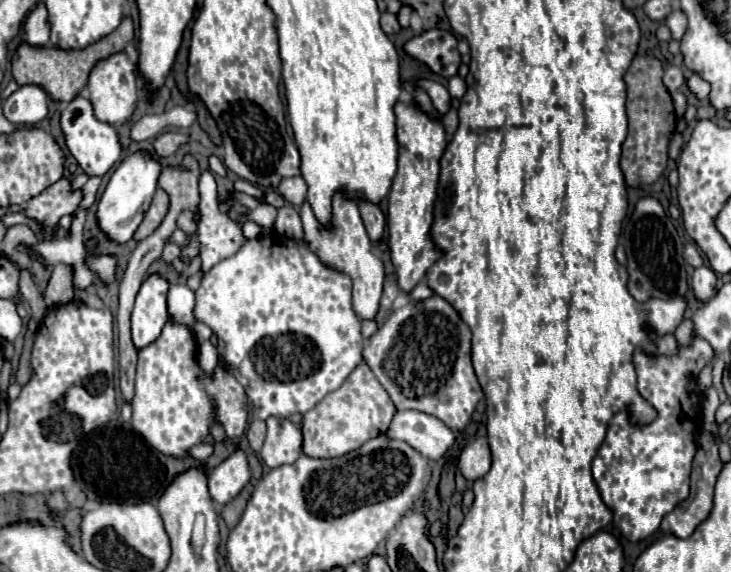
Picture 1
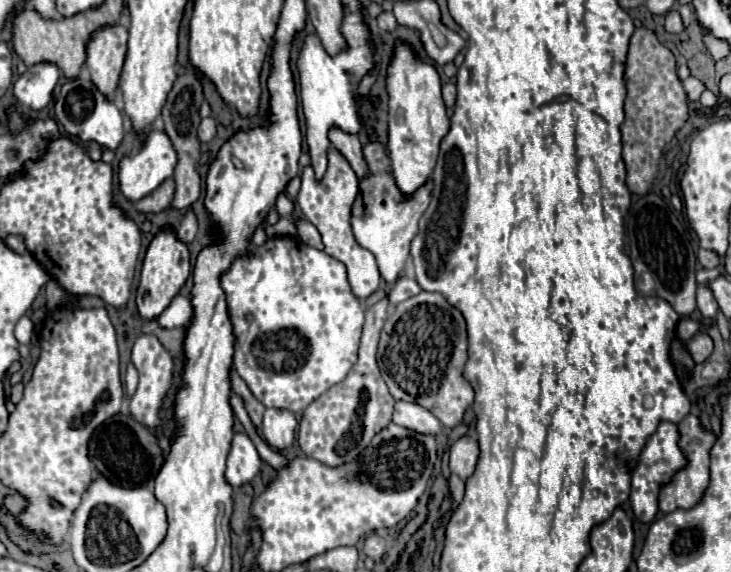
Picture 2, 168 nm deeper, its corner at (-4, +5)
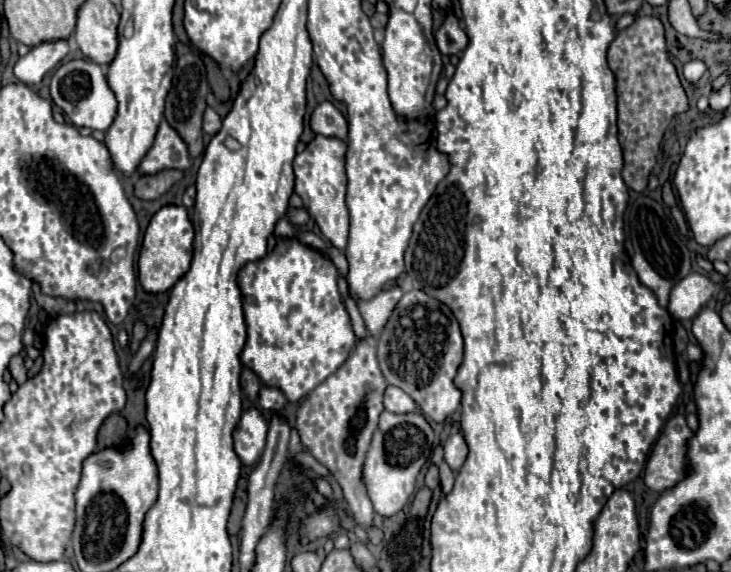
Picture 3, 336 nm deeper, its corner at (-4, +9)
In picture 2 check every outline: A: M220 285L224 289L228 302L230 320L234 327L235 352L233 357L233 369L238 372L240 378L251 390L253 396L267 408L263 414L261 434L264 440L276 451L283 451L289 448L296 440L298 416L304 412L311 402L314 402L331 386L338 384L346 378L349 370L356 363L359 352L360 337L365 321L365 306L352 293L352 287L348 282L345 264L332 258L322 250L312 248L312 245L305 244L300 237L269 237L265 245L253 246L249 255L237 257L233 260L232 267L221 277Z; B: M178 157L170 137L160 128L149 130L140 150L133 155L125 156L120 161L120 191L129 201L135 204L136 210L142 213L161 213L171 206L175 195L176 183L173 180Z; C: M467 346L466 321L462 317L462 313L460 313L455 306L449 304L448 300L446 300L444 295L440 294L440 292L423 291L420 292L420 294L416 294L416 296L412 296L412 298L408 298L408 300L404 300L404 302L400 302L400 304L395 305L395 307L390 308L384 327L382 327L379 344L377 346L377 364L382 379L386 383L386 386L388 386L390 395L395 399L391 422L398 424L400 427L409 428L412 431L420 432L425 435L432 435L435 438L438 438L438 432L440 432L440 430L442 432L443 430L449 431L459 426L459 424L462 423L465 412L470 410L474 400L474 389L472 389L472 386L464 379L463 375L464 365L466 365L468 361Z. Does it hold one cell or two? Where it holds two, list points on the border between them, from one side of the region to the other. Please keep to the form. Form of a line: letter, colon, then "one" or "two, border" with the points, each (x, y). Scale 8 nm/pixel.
A: two, border (267, 409), (269, 407), (288, 409), (297, 416)
B: two, border (172, 177), (166, 178), (154, 190), (134, 203)
C: two, border (395, 401), (403, 399), (418, 403), (425, 407), (442, 424), (444, 429)

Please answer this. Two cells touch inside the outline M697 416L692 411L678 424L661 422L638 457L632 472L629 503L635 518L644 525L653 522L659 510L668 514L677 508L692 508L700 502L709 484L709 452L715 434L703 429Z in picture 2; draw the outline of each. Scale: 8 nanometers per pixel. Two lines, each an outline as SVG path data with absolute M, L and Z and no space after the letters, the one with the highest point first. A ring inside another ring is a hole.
M692 411L677 424L679 432L678 445L686 457L686 465L680 468L679 471L676 471L668 483L664 483L660 487L658 507L664 514L673 512L677 508L692 508L692 506L700 502L700 498L702 498L702 494L704 494L704 490L706 490L709 484L709 452L714 445L715 434L703 429L697 416L698 414Z
M661 422L656 432L649 437L645 448L638 457L636 467L633 468L631 478L631 492L629 503L632 506L633 514L644 525L653 522L659 513L658 496L660 487L668 483L676 471L686 465L686 457L678 445L679 432L677 424L673 422Z

